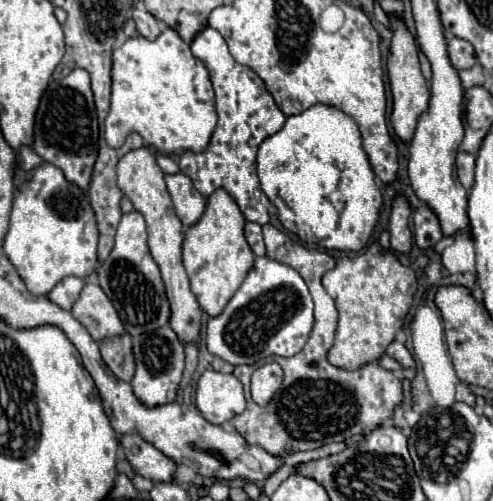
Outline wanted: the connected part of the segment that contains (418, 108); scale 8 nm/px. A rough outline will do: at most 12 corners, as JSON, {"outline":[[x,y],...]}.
{"outline":[[391,17],[391,127],[411,141],[429,107],[417,45],[405,23]]}

